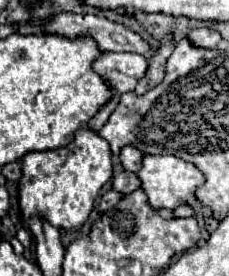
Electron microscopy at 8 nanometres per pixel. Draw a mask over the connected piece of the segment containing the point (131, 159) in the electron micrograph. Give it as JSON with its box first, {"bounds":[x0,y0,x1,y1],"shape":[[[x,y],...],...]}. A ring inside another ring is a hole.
{"bounds":[119,146,143,172],"shape":[[[125,146],[125,148],[121,150],[119,158],[121,158],[121,164],[123,164],[123,168],[125,168],[127,172],[137,172],[139,166],[141,166],[143,154],[141,154],[137,148],[133,148],[133,146]]]}

